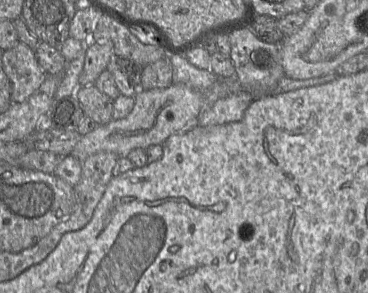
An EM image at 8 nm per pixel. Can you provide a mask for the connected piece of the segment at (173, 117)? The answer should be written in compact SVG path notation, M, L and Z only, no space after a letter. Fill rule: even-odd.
M171 84L163 89L139 90L134 99L134 107L125 118L99 125L90 133L82 135L70 155L84 162L89 156L99 152L112 152L119 157L127 157L133 149L146 150L152 145L162 145L172 134L197 126L198 116L204 109L204 95L184 84Z

